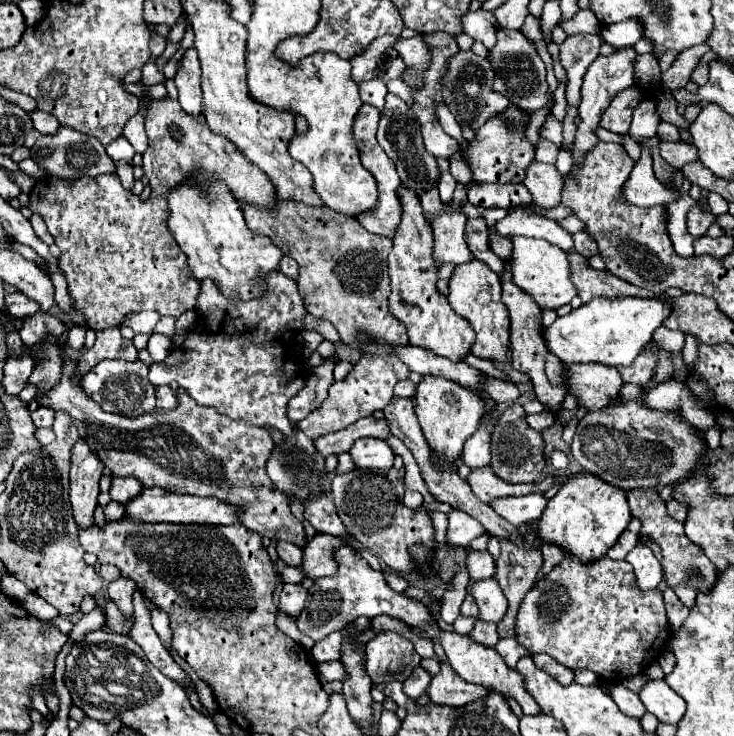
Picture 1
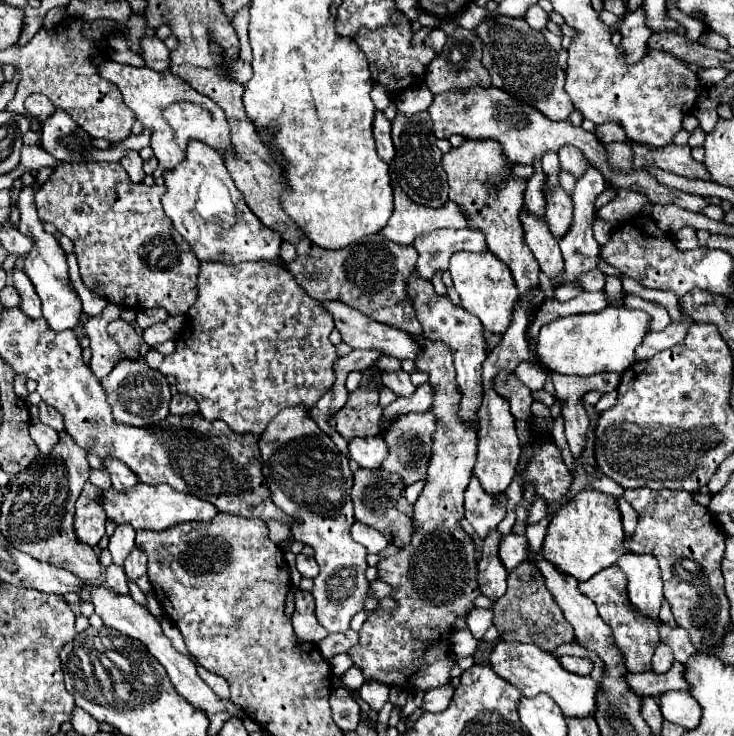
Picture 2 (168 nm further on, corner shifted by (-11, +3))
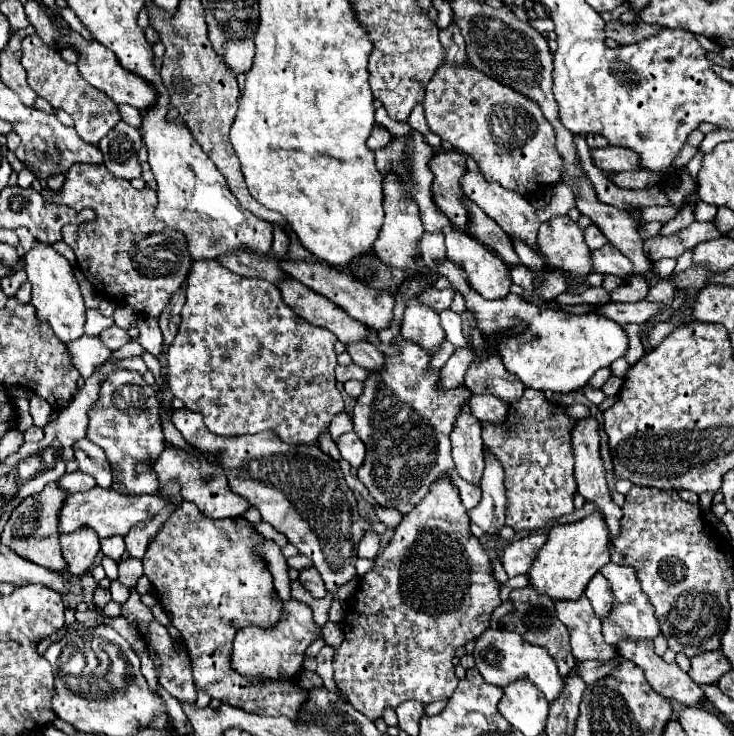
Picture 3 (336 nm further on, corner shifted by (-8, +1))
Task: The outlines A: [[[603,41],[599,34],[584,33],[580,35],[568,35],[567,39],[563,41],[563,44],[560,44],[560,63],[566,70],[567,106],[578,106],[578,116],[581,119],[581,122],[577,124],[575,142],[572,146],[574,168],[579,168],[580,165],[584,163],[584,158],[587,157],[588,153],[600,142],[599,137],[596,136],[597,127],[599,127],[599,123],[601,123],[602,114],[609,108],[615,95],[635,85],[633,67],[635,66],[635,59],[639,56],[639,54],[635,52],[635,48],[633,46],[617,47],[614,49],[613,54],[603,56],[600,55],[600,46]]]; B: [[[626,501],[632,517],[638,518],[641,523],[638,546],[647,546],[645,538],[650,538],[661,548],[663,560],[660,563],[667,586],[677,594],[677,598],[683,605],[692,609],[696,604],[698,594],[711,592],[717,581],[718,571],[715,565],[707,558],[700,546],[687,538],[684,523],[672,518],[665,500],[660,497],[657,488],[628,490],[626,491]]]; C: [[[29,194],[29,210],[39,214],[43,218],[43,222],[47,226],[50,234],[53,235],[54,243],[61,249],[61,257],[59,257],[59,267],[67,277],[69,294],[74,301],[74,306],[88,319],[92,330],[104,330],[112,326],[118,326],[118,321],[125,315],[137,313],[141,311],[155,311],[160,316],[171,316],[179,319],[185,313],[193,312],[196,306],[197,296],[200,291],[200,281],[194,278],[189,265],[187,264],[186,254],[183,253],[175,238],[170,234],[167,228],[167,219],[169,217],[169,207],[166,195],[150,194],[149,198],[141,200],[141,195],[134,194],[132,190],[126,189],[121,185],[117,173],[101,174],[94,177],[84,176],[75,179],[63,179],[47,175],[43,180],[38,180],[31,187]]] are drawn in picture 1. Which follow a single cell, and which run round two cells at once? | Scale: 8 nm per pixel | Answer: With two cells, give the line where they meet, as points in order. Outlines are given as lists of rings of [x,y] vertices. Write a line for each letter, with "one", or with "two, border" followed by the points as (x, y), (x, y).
A: two, border (600, 55), (588, 66), (582, 77), (578, 106)
B: one
C: one

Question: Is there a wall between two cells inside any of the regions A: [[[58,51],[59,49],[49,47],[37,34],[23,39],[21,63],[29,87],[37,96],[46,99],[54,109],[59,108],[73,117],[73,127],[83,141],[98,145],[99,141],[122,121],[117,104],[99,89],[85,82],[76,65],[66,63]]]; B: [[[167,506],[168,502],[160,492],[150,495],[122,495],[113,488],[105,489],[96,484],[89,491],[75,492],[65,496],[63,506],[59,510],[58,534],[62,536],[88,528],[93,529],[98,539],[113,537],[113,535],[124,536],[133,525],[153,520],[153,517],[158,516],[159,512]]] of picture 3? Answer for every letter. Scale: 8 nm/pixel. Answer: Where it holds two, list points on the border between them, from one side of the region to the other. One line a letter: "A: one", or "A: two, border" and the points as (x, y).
A: one
B: one

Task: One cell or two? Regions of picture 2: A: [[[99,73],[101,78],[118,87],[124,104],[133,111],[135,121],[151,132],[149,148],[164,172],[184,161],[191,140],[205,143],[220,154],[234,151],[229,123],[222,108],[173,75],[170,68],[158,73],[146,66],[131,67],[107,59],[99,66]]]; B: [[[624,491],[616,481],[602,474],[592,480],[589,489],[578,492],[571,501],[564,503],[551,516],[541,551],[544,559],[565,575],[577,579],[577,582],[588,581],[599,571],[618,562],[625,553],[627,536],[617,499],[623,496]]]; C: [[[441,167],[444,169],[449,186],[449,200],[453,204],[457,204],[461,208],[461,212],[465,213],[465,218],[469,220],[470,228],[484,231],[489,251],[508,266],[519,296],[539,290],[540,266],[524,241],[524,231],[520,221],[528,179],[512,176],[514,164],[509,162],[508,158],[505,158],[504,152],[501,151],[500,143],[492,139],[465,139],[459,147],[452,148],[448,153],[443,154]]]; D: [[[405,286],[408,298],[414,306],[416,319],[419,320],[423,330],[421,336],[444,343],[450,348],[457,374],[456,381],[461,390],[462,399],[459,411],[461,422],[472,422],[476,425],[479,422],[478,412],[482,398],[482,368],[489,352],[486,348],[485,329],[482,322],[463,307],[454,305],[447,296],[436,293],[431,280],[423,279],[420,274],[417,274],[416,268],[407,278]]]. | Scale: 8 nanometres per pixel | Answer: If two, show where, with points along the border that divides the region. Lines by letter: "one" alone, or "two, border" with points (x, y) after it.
A: one
B: two, border (589, 488), (599, 489), (616, 498)
C: one
D: one

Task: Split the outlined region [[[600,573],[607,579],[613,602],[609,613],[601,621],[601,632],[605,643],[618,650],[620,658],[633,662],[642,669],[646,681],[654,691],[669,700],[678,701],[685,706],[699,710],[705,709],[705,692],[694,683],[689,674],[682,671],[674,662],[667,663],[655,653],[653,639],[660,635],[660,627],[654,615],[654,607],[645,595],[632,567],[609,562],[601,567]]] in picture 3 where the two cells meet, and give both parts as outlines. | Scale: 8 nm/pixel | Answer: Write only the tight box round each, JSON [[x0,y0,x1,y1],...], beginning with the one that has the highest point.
[[600,562,660,650],[618,640,705,709]]

